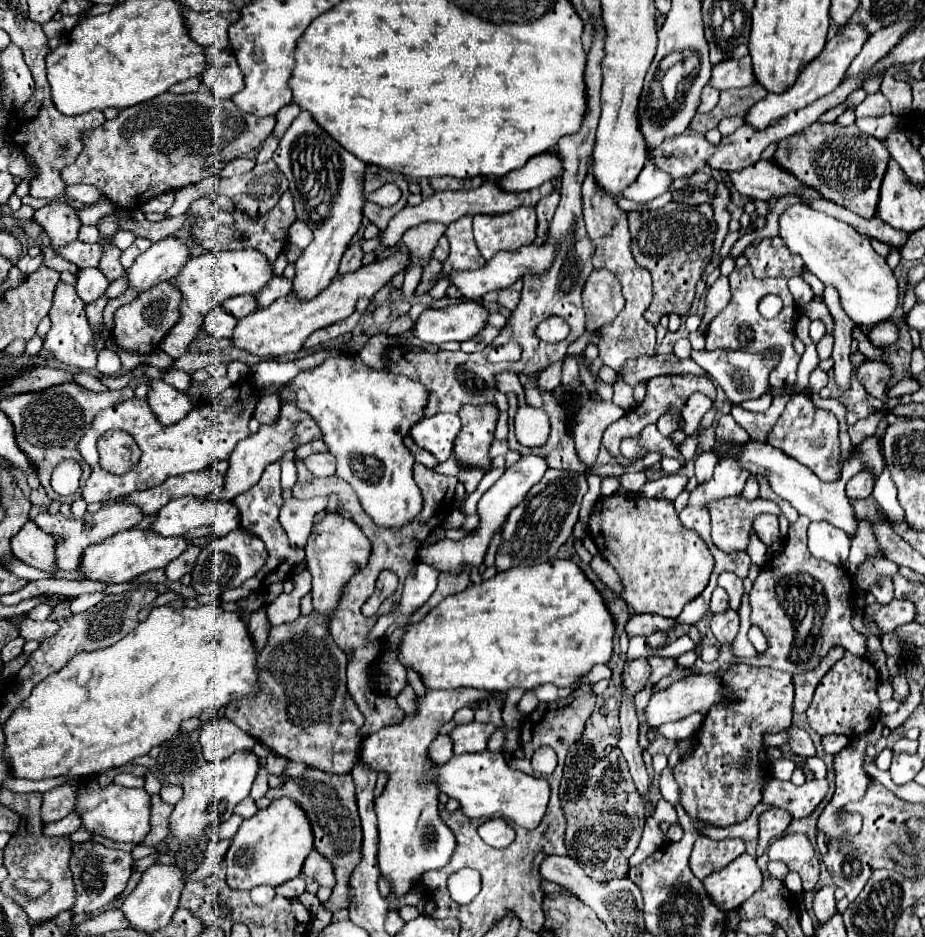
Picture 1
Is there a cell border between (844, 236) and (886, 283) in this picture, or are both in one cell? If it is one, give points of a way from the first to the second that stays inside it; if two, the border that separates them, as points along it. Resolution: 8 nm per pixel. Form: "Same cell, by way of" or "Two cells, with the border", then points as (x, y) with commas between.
Same cell, by way of (868, 259)

